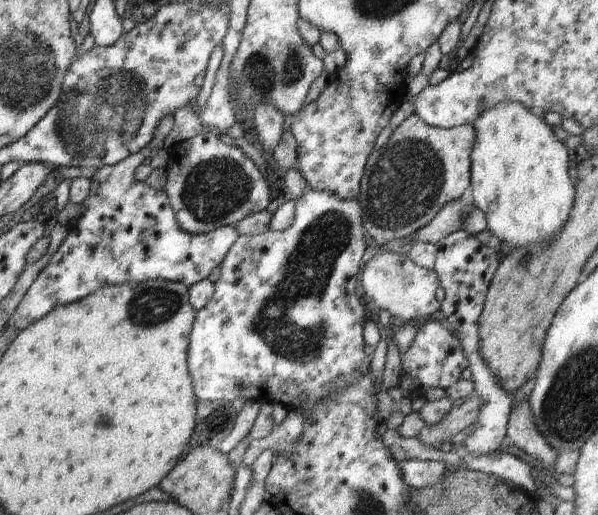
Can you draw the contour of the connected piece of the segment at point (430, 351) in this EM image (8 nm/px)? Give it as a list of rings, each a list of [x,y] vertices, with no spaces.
[[[438,320],[422,321],[410,347],[400,355],[402,377],[409,375],[415,387],[414,393],[424,395],[428,389],[450,388],[459,381],[459,376],[468,367],[462,345],[455,333],[449,331]]]

